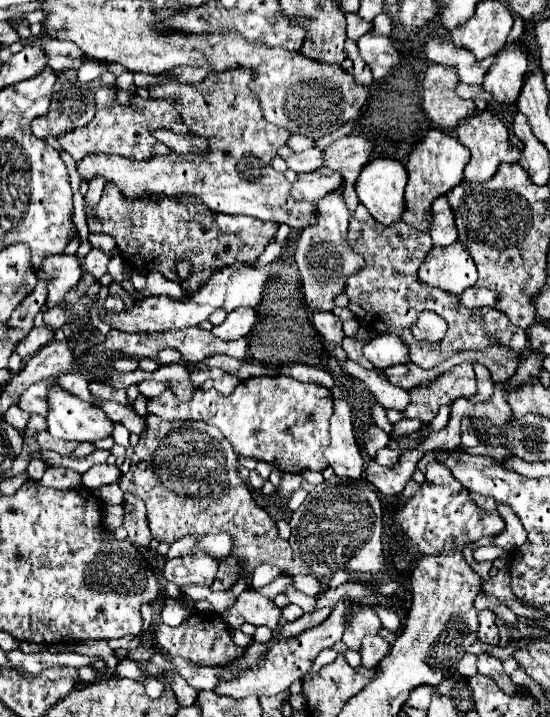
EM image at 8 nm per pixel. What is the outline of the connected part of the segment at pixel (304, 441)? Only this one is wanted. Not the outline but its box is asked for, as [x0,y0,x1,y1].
[147,376,333,472]

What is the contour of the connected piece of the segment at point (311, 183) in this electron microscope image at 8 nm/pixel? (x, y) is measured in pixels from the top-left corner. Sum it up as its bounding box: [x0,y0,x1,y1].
[291,168,343,202]

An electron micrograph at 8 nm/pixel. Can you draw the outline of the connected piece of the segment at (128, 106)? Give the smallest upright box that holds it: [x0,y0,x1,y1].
[59,86,189,162]

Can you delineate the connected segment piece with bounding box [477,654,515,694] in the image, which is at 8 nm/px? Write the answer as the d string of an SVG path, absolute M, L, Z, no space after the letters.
M481 654L481 656L477 658L477 664L479 664L479 674L487 674L487 676L491 676L503 692L513 694L515 684L513 684L511 678L505 674L505 670L503 670L499 658L489 656L489 654Z

